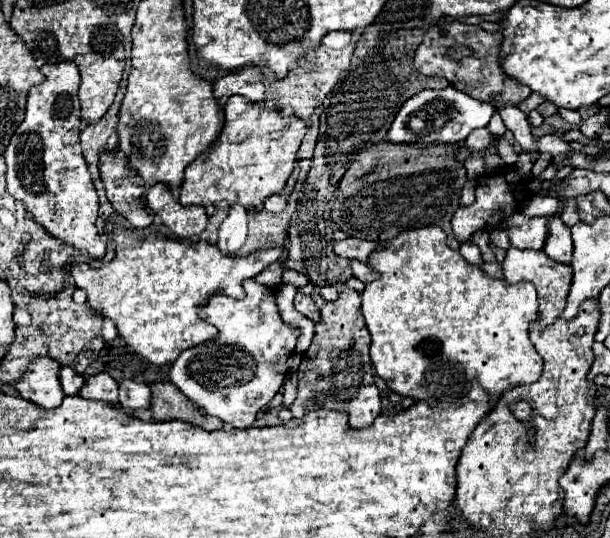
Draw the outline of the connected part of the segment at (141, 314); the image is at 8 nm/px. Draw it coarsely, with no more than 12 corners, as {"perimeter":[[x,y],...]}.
{"perimeter":[[115,231],[97,269],[73,263],[91,309],[155,365],[213,339],[213,293],[283,251],[229,257],[207,241]]}

